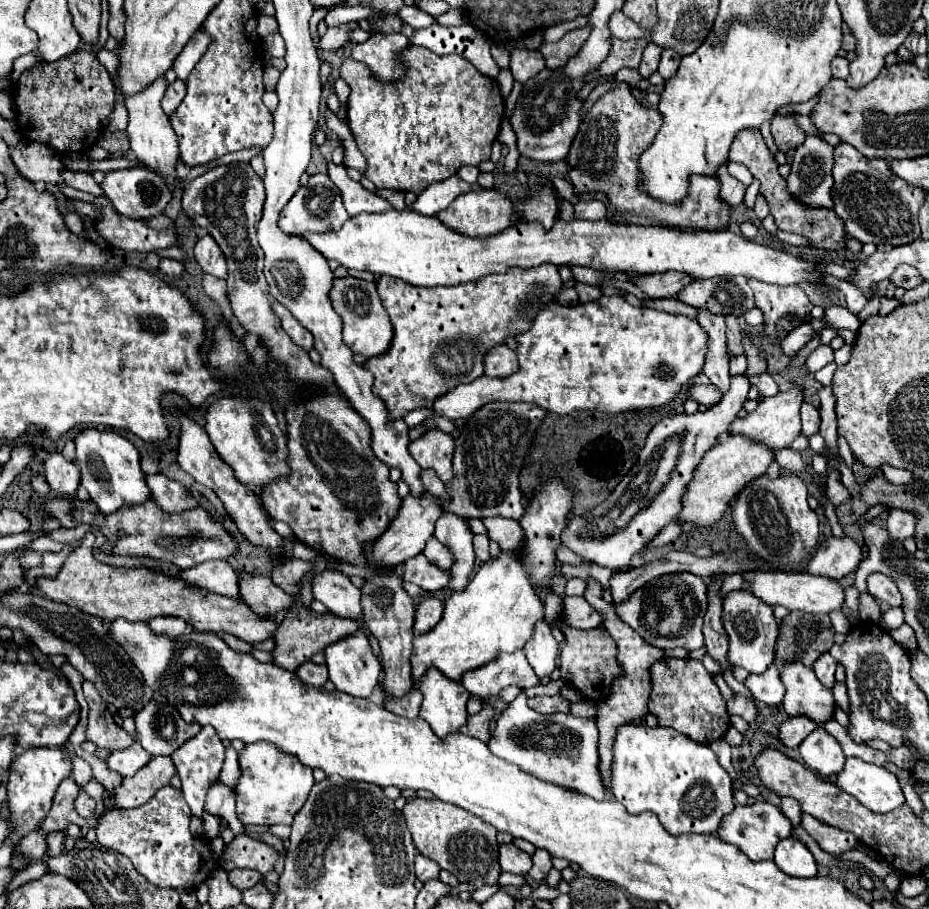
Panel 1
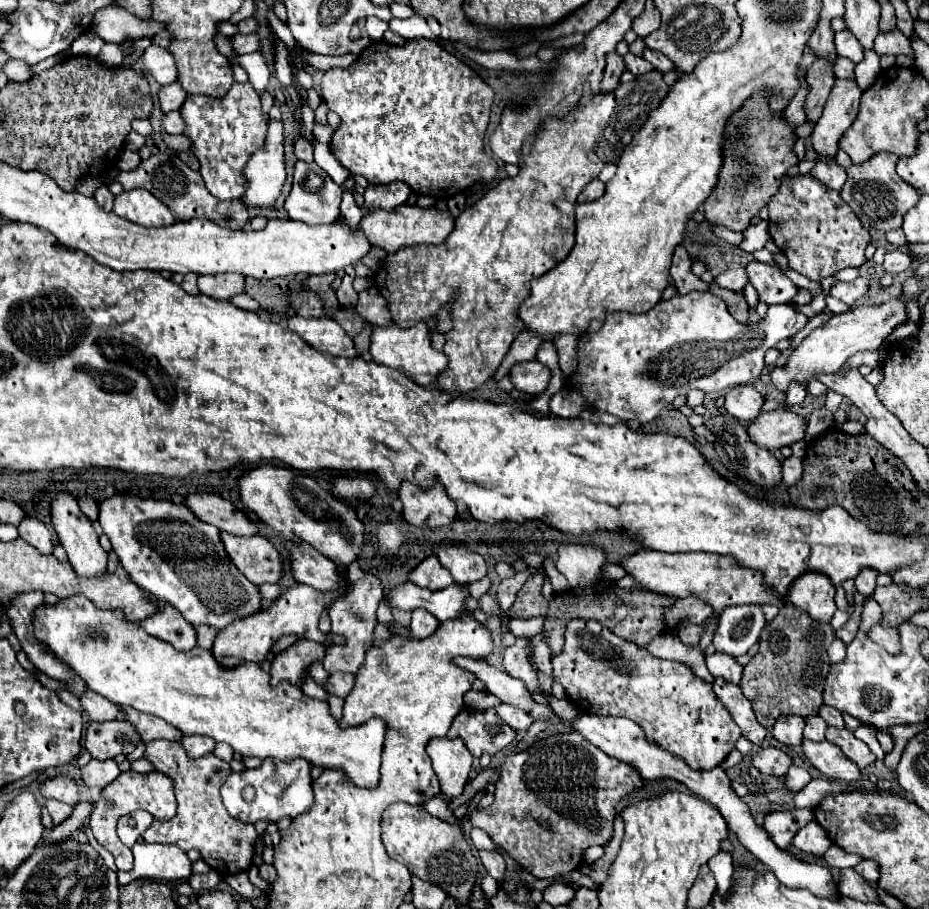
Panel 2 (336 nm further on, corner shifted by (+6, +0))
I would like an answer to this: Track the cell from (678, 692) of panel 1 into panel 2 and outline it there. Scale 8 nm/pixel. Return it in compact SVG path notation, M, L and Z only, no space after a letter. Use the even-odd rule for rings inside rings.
M570 619L564 637L566 643L562 653L552 657L552 677L566 689L568 699L578 709L592 715L616 715L632 719L642 727L650 743L678 755L686 765L692 765L692 769L712 769L720 765L734 749L738 737L742 735L740 727L734 723L722 701L712 693L712 685L694 675L694 671L684 663L654 657L642 647L616 637L610 633L610 629L592 619Z

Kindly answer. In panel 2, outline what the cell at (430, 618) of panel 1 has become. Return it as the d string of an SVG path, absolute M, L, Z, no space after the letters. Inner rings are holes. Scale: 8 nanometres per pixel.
M416 609L412 611L412 621L410 621L410 631L414 639L424 639L428 635L432 635L432 631L436 631L438 627L438 619L428 613L426 609Z

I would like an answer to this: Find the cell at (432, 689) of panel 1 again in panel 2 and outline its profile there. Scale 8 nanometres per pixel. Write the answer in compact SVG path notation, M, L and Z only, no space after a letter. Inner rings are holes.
M450 737L430 739L426 753L432 759L432 767L440 779L442 791L454 799L464 791L468 773L472 769L472 755L468 753L464 741Z

